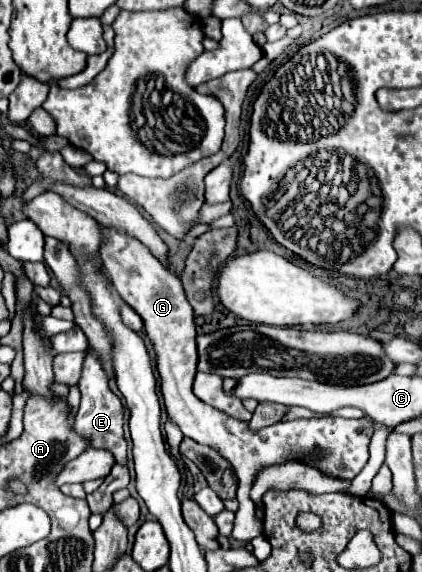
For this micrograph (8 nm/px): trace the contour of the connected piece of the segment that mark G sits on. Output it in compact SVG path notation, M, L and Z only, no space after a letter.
M102 227L104 245L100 249L104 269L110 277L112 287L120 297L142 317L144 333L154 345L156 367L160 373L160 393L164 397L168 419L178 425L178 429L200 445L216 449L234 469L238 477L240 507L234 519L232 537L236 541L248 543L256 537L262 523L254 517L254 501L250 499L250 489L258 473L268 465L278 465L286 461L300 461L310 465L324 475L338 479L354 479L362 467L368 463L368 445L372 437L372 421L362 419L342 419L342 417L322 417L322 419L296 419L288 423L274 423L252 431L246 421L232 419L222 411L208 407L192 393L192 381L196 375L196 329L194 313L188 305L180 279L170 273L142 243L128 235L120 235L116 229Z

